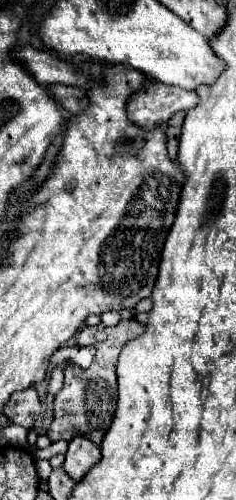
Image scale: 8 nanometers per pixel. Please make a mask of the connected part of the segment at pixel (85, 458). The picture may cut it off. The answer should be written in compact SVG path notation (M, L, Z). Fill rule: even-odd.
M75 437L69 443L69 449L65 453L63 469L69 473L71 479L81 481L81 477L101 459L101 449L89 441L89 437Z

